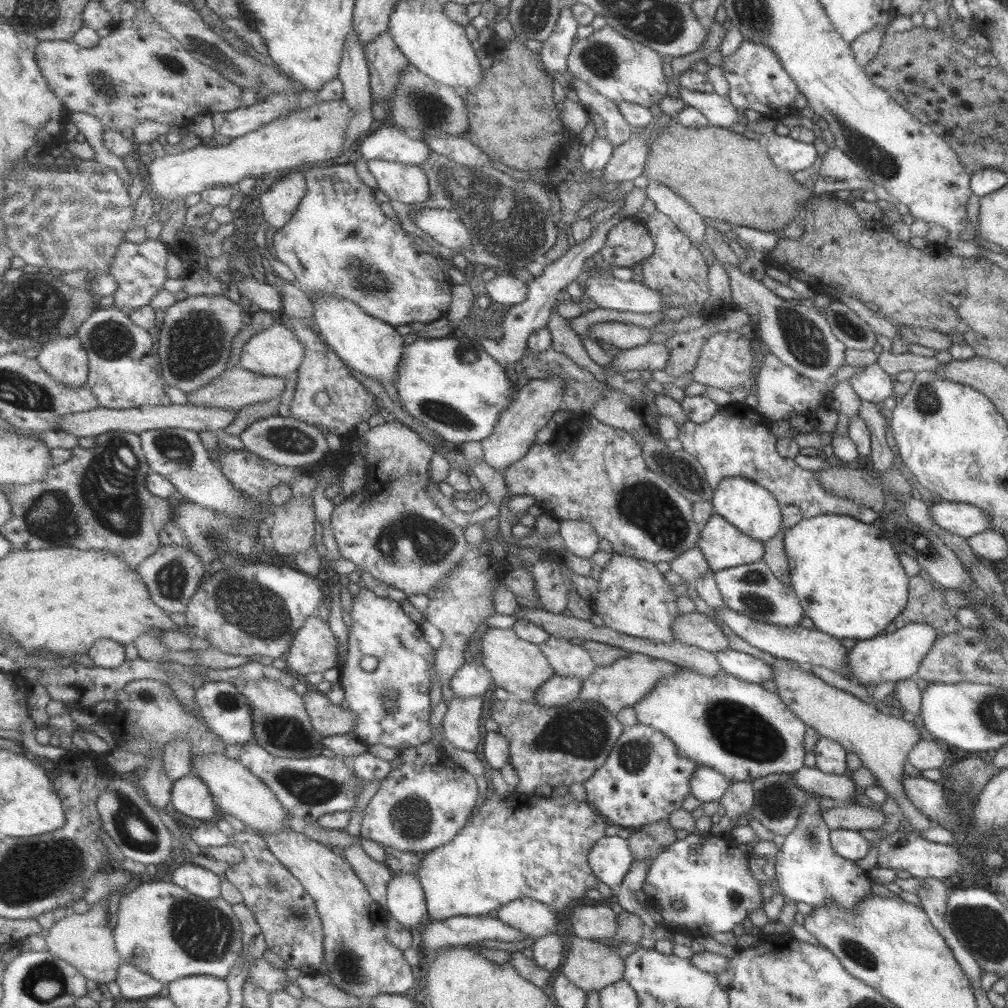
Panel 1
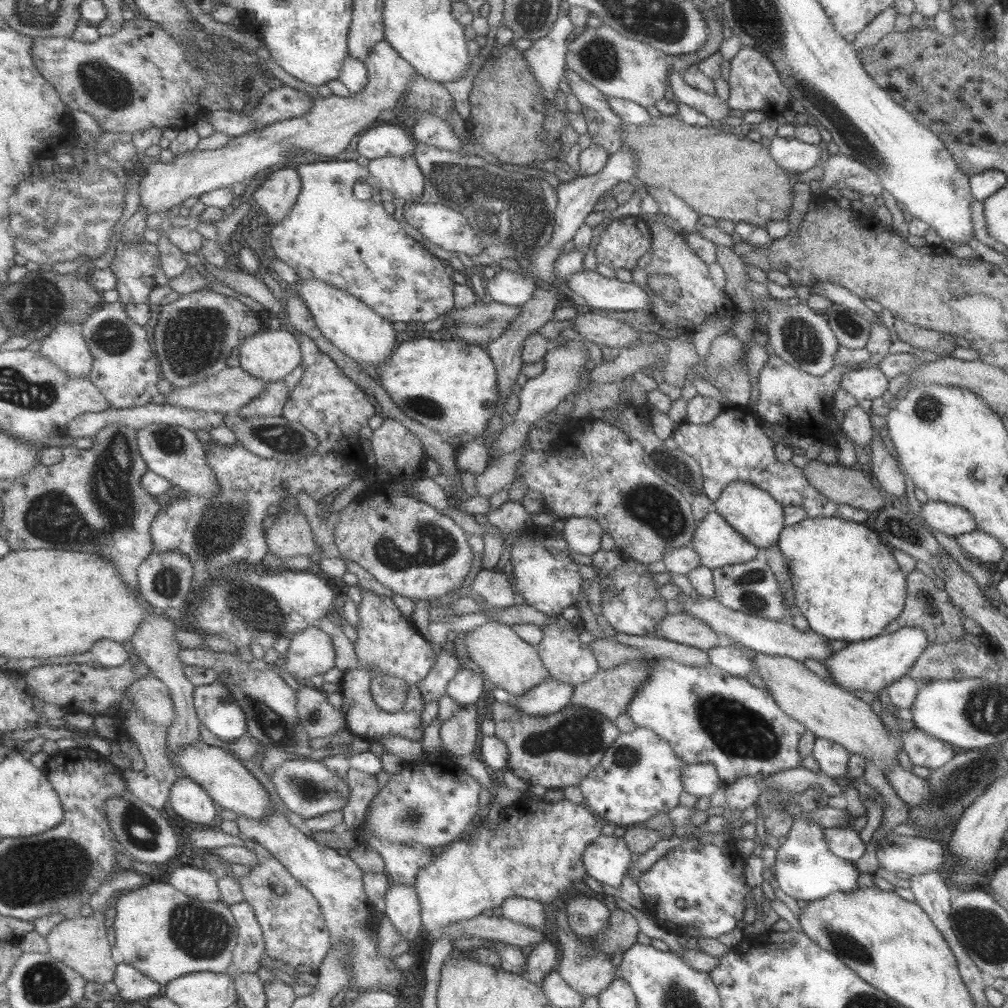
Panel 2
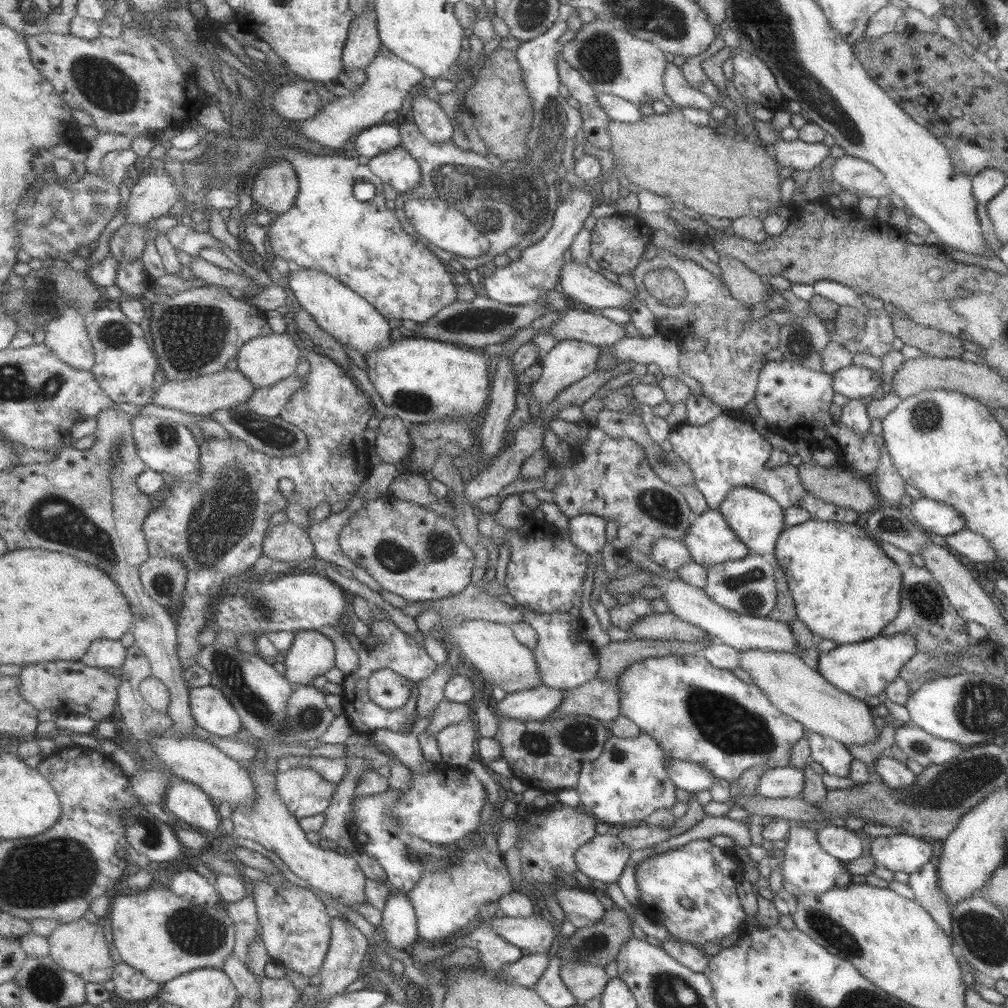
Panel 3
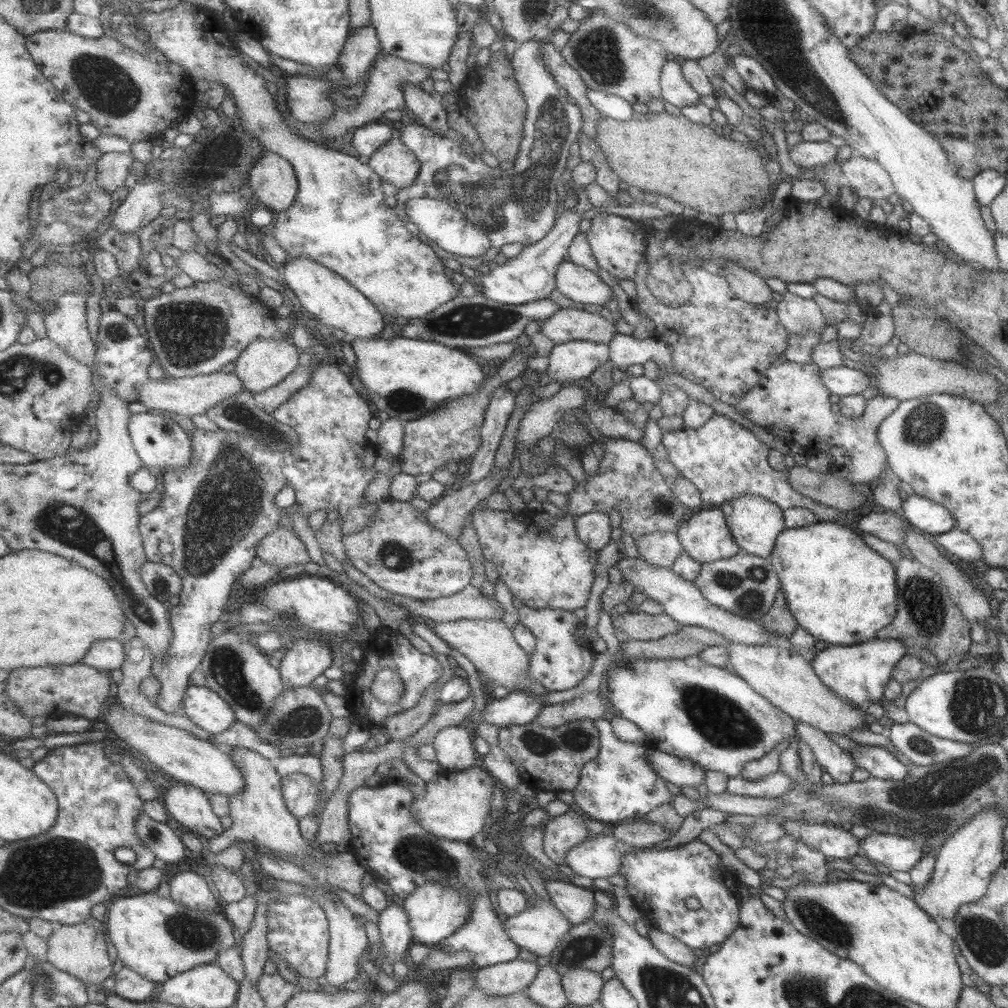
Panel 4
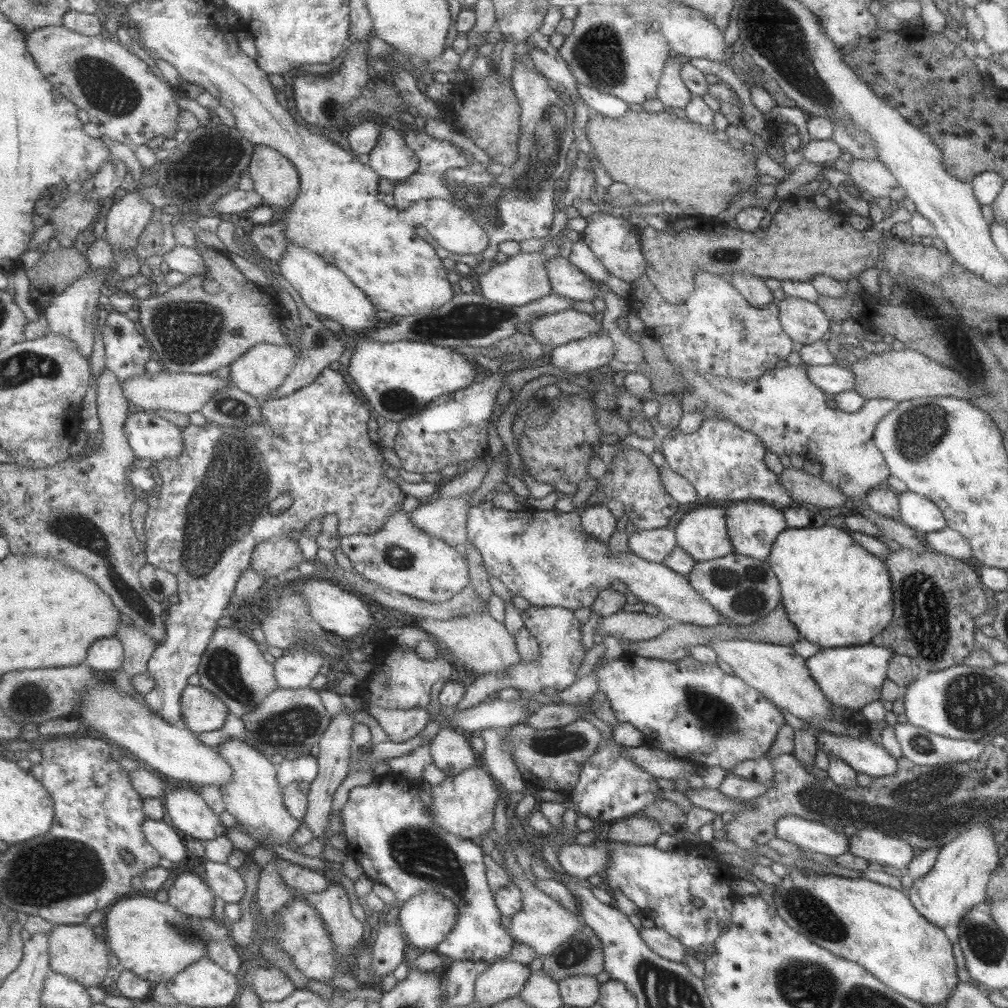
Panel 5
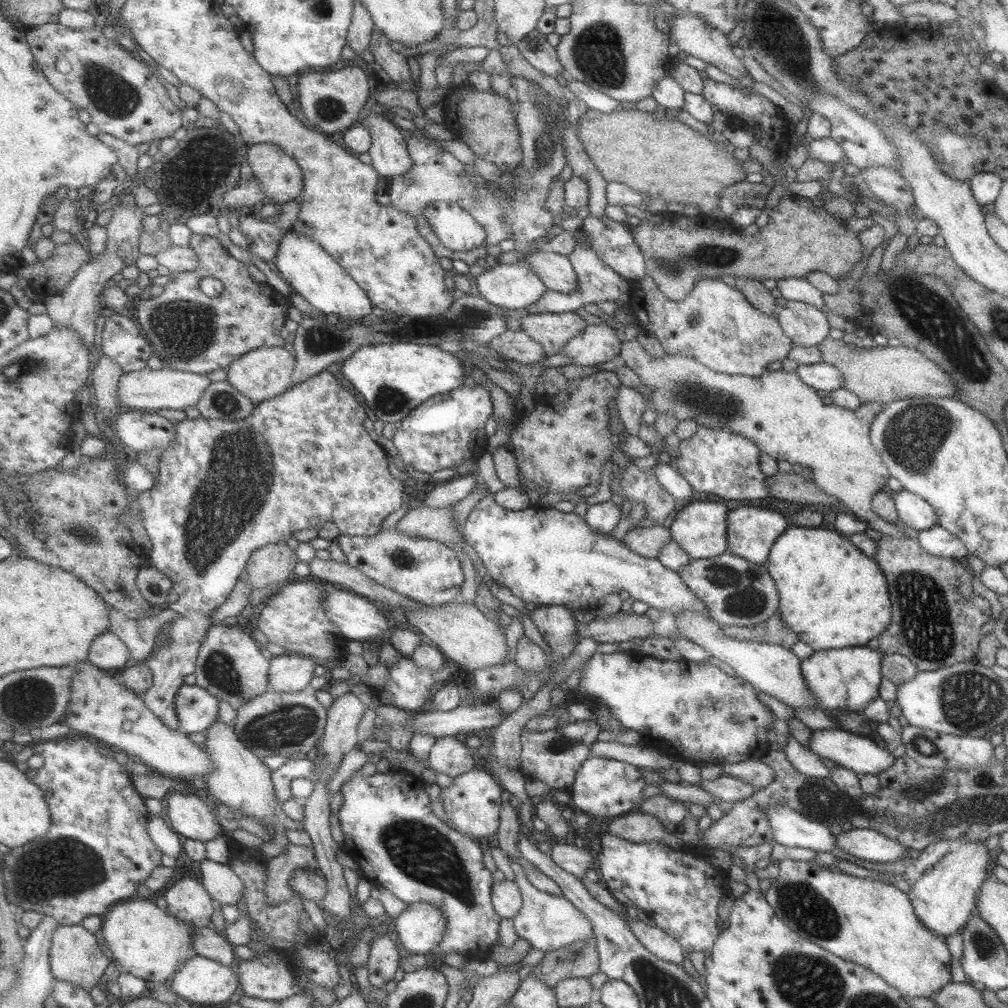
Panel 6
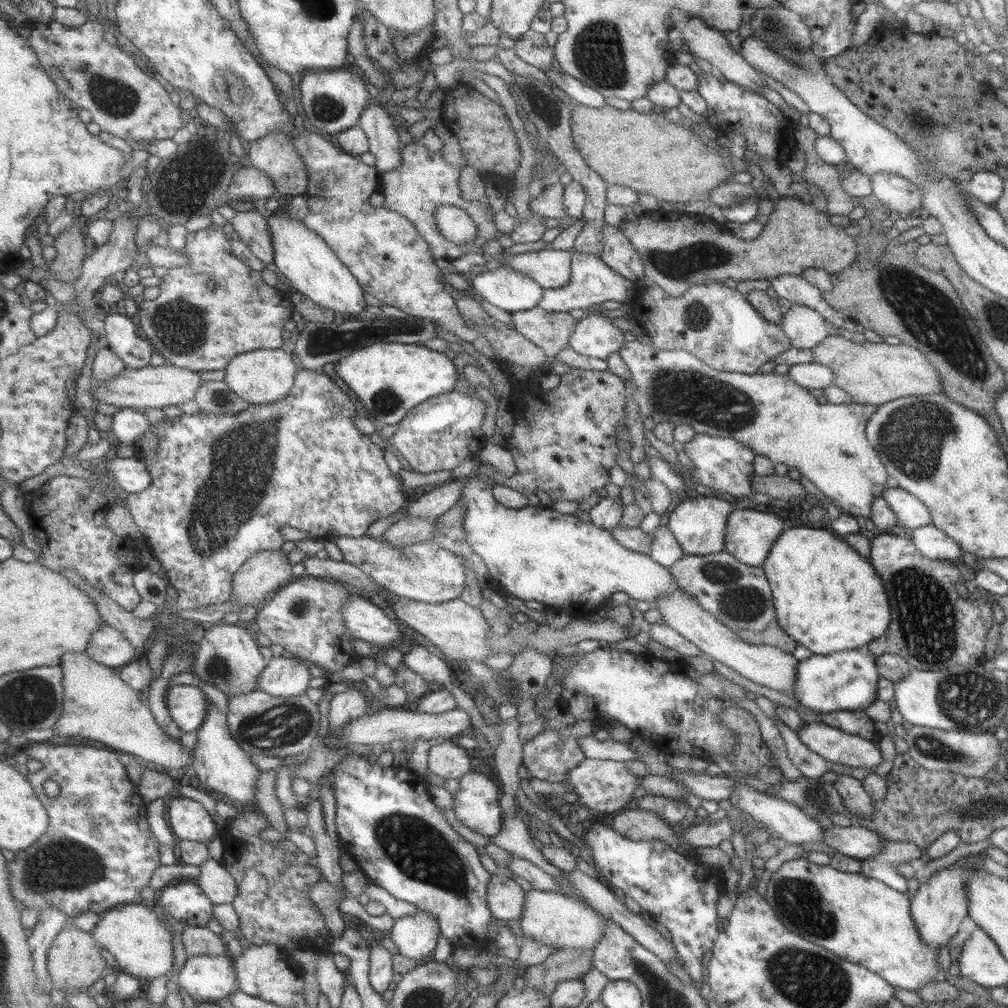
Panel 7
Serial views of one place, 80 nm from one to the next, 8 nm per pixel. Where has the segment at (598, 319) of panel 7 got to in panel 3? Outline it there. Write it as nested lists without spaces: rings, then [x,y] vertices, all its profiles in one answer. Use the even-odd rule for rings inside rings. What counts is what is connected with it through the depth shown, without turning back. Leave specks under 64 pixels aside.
[[[562,340],[554,346],[541,360],[544,371],[542,377],[531,384],[531,392],[540,402],[539,407],[543,410],[561,391],[568,386],[579,382],[584,376],[592,374],[596,370],[595,362],[599,358],[600,346],[589,344],[582,340]]]

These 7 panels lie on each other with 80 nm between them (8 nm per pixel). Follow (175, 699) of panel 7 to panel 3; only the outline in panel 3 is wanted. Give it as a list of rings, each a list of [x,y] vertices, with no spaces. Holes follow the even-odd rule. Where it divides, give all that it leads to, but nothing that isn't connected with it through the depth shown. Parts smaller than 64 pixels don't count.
[[[212,685],[192,688],[190,695],[193,717],[205,730],[228,737],[244,727],[240,714],[233,707],[233,702],[229,701],[221,689]]]

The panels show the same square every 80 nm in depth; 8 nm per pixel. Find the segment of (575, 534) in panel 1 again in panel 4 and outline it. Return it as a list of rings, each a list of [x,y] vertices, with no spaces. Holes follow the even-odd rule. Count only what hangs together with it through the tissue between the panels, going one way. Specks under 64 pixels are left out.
[[[591,511],[579,516],[577,521],[578,535],[586,544],[586,547],[599,550],[610,541],[609,533],[612,528],[609,526],[609,518],[607,516],[606,512],[601,511]]]

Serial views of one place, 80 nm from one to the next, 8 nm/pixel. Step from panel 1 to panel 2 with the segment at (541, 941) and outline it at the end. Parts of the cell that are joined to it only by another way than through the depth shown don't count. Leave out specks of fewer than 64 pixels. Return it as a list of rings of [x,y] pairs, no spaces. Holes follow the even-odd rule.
[[[545,937],[539,945],[534,947],[531,954],[528,956],[528,962],[524,968],[524,973],[521,974],[529,982],[542,984],[544,978],[557,966],[558,961],[557,945],[548,937]]]

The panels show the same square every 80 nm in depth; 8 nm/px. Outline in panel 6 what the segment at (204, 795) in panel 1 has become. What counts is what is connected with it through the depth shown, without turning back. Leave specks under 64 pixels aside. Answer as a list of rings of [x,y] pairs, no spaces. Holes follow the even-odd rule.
[[[171,792],[167,803],[172,827],[185,839],[217,843],[220,836],[226,833],[219,824],[217,813],[199,795]]]

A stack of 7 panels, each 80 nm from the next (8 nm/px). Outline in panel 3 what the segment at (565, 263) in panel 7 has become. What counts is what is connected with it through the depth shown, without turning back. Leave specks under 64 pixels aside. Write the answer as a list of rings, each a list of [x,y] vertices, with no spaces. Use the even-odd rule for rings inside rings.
[[[571,259],[562,268],[559,287],[571,303],[585,304],[592,311],[622,308],[639,301],[637,292],[628,293],[601,273],[589,269],[585,263],[576,263]]]

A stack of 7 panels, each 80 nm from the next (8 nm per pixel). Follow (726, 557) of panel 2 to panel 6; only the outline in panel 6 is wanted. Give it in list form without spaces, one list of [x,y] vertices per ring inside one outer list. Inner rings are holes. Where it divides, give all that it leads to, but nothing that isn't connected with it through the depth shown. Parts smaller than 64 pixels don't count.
[[[686,501],[668,527],[673,539],[691,559],[706,559],[727,550],[726,518],[728,507],[721,502]]]

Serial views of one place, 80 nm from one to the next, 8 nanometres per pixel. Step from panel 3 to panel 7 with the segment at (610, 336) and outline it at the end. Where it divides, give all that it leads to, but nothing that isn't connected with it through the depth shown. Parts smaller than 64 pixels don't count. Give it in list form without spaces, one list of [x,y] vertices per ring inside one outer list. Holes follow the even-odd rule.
[[[539,307],[511,315],[511,326],[543,348],[551,360],[569,347],[577,323],[567,312],[549,312]]]

